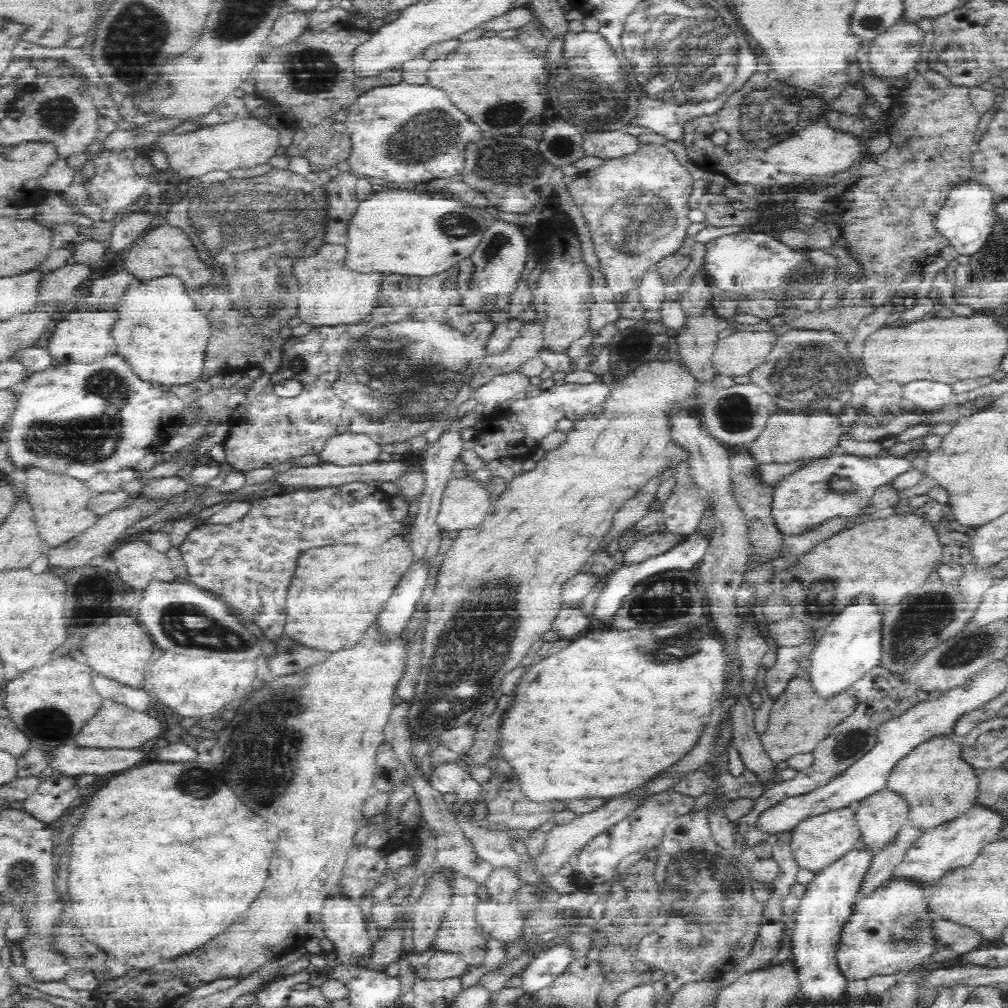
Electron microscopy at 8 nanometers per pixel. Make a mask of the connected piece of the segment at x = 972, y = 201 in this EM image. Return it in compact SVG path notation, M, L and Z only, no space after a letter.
M973 178L968 184L960 184L948 191L944 206L936 212L933 220L934 230L956 249L959 255L974 254L988 240L999 216L995 213L995 195Z

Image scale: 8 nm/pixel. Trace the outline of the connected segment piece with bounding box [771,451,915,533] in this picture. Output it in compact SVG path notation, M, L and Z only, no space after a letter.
M830 451L822 457L807 459L789 473L782 475L773 488L771 513L776 525L782 533L799 533L810 529L812 525L832 515L853 515L865 507L868 499L872 498L874 492L900 474L915 470L912 458L907 454L903 456L879 456L879 455L856 455L848 453L836 453Z

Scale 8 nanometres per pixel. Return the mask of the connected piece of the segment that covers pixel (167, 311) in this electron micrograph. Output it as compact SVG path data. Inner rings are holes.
M166 274L150 280L134 280L122 296L118 295L111 301L116 304L114 312L117 317L109 333L114 338L114 346L118 346L116 352L126 356L136 374L170 386L197 380L203 369L206 342L211 338L212 330L204 314L196 310L196 302L192 300L182 278ZM178 312L182 314L178 316ZM178 318L184 320L186 326L178 326Z

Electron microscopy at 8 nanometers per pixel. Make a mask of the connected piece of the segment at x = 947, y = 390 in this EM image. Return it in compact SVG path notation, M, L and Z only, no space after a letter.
M918 380L918 382L910 382L903 388L903 397L906 398L910 407L919 407L923 411L935 411L936 409L952 403L954 400L954 387L946 386L942 382L930 382L930 380Z

